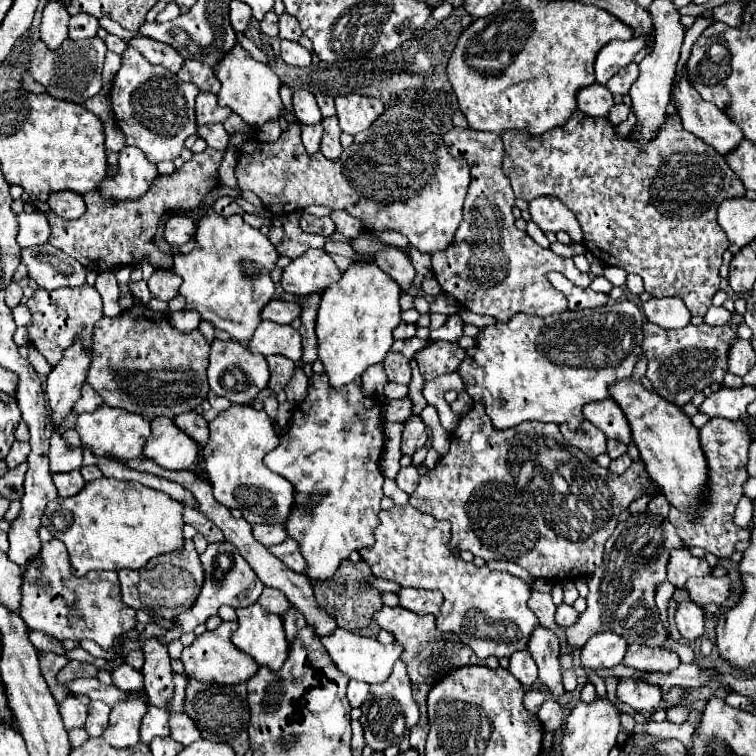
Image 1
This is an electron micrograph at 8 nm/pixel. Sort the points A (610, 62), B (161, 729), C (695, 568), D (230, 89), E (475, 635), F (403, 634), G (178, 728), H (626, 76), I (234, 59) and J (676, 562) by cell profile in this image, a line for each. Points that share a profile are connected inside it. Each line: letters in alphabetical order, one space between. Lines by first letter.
A
B
C J
D I
E
F
G
H

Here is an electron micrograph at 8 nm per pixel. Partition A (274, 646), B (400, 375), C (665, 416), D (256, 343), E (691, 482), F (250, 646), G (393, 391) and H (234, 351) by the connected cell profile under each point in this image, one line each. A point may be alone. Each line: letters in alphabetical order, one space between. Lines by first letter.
A F
B
C E
D
G
H

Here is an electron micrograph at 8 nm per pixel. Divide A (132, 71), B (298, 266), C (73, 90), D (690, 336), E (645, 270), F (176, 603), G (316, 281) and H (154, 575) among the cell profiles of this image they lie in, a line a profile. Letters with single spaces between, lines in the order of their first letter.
A
B G
C
D
E
F H

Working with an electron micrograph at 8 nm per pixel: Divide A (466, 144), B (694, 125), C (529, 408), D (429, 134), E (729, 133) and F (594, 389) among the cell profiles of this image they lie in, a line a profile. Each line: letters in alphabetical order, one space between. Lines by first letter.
A
B E
C F
D

